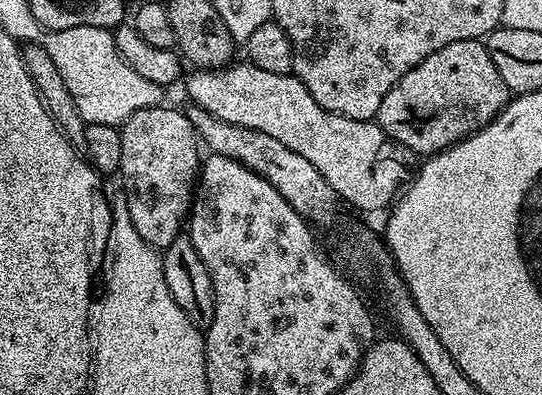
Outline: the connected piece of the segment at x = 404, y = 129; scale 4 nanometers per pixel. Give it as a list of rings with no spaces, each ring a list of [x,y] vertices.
[[[482,40],[458,41],[449,43],[449,47],[441,47],[441,51],[433,51],[429,59],[417,63],[391,90],[385,99],[381,99],[377,124],[391,138],[405,147],[409,147],[416,155],[439,153],[450,149],[452,145],[474,135],[494,119],[509,100],[506,83],[497,75],[497,67],[493,67],[493,59],[489,55],[486,44]]]

